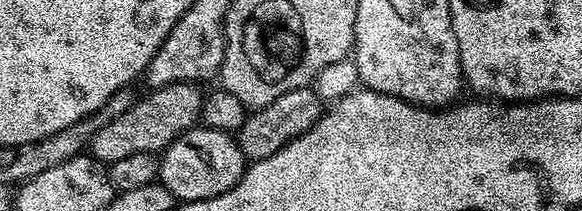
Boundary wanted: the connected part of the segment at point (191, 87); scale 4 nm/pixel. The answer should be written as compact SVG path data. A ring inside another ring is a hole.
M175 82L141 97L135 106L130 107L122 116L110 120L106 128L98 128L90 143L93 158L105 164L134 156L141 150L147 154L163 151L180 134L193 129L200 122L200 110L204 106L204 94L195 82Z

